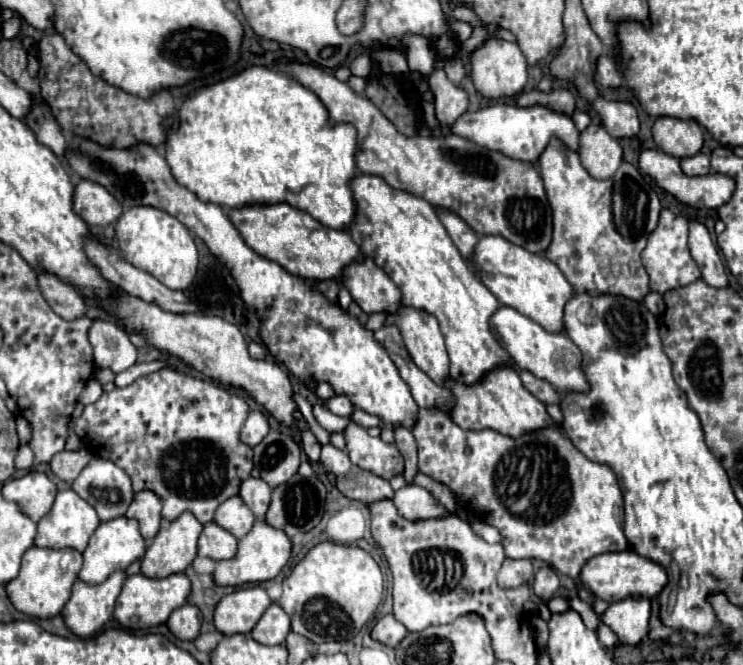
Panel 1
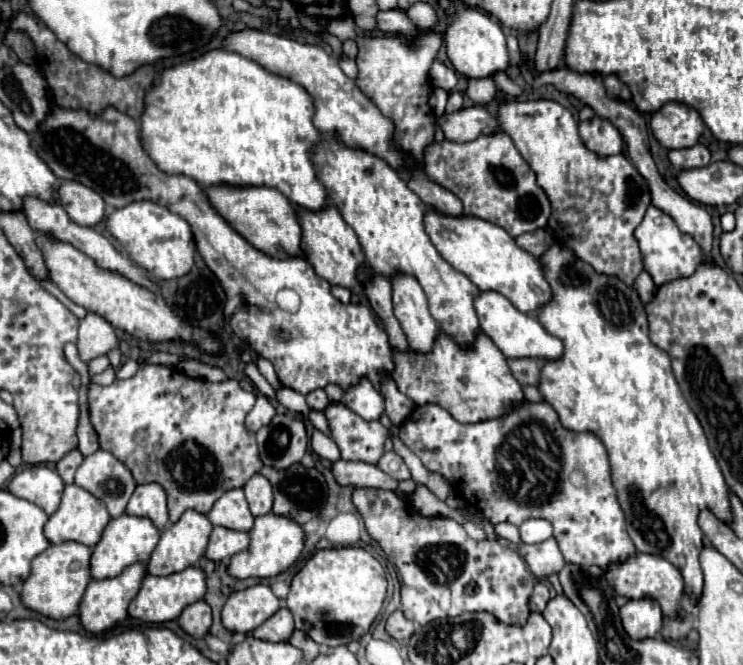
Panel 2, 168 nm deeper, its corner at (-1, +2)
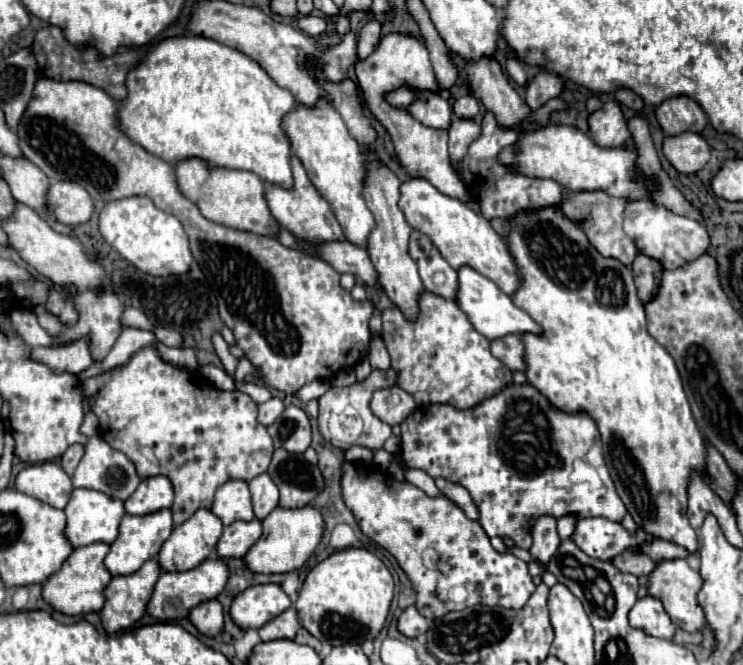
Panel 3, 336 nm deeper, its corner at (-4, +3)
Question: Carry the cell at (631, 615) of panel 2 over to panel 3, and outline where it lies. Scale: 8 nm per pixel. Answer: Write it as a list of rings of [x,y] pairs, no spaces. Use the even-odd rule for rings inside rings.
[[[649,595],[639,599],[633,605],[633,609],[629,611],[629,623],[631,623],[631,627],[643,629],[645,633],[649,633],[653,637],[671,639],[675,633],[675,625],[671,623],[661,601],[655,597],[649,597]]]

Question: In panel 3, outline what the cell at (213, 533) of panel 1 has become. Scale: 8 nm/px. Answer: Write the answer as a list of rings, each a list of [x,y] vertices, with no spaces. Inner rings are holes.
[[[235,521],[223,529],[217,543],[219,557],[245,557],[249,547],[261,537],[261,521]]]

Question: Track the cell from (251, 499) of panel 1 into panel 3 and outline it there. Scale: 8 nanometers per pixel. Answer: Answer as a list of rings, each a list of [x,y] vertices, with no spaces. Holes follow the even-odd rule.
[[[267,473],[249,481],[249,491],[253,499],[253,511],[257,519],[265,519],[279,505],[277,485],[271,481]]]

